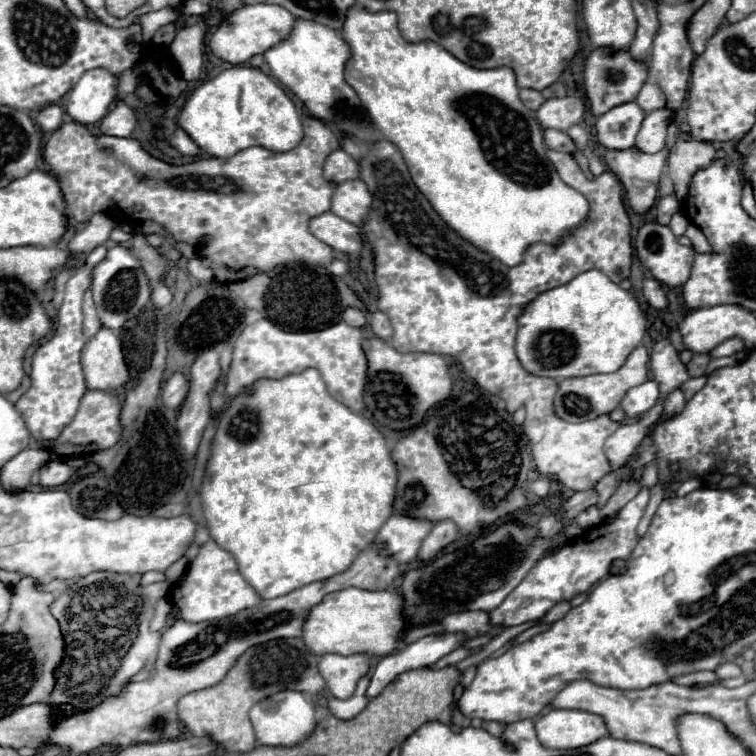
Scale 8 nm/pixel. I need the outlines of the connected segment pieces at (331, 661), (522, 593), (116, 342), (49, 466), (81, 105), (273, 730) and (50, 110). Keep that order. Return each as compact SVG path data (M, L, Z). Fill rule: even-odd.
M323 654L319 662L319 672L327 682L327 690L339 700L347 700L349 696L353 696L357 680L369 670L367 660L369 658L365 654Z
M641 488L641 492L629 504L625 504L619 510L615 520L605 524L609 534L599 536L593 542L583 542L581 538L575 542L567 542L563 548L559 548L551 556L539 560L531 568L531 572L525 576L525 580L503 600L503 604L489 612L491 622L497 626L503 626L503 624L515 626L515 624L523 624L529 620L539 620L555 604L559 604L563 600L571 600L573 596L587 592L593 584L597 584L599 580L609 576L611 562L617 558L625 560L633 552L633 548L637 544L637 532L635 530L637 530L637 524L645 512L647 502L649 502L649 490Z
M101 322L101 330L83 348L81 364L89 390L117 390L129 382L121 352L122 329L109 330Z
M51 460L47 462L43 468L41 468L41 478L39 478L39 484L41 486L59 486L59 484L65 484L71 476L73 476L73 468L65 462L59 462L59 460Z
M103 68L87 70L67 96L67 114L79 124L95 124L117 96L117 80Z
M283 690L257 702L251 708L249 716L255 728L257 742L263 746L295 746L303 742L317 724L313 702L303 692L295 692L295 690Z
M51 104L47 108L43 108L41 112L35 114L35 124L43 130L43 132L53 132L61 126L63 120L63 110L57 104Z

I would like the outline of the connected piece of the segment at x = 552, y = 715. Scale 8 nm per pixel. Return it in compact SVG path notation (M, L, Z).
M551 710L535 720L537 738L549 748L581 748L607 736L605 720L583 710Z

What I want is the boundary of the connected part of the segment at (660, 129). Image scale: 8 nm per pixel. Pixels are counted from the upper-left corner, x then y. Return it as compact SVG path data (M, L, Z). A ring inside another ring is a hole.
M669 108L653 110L645 116L641 130L637 134L637 148L645 154L657 154L665 148L665 136L667 136L667 126L669 118L673 112Z

